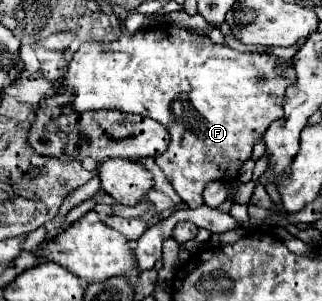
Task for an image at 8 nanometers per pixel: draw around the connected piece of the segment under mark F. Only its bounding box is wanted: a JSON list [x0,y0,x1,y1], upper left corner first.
[59,26,295,208]

